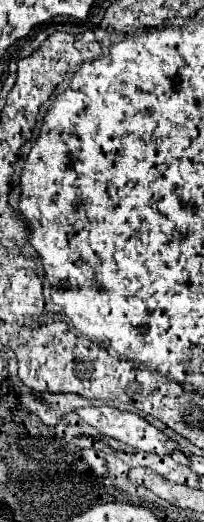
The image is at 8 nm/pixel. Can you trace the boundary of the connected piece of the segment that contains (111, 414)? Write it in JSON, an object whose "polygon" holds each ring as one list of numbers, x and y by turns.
{"polygon":[[101,404,79,408,77,414,87,424,95,426,101,434,121,440,133,448,155,452,159,456,175,454,175,450,179,452,179,446,173,440,169,440,167,434,163,434,159,428,155,428,135,412,121,412,113,406]]}

